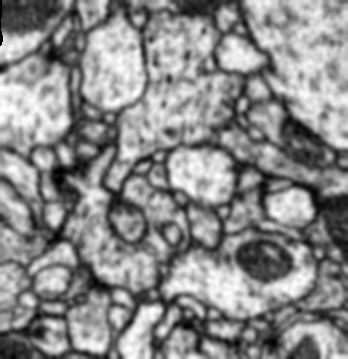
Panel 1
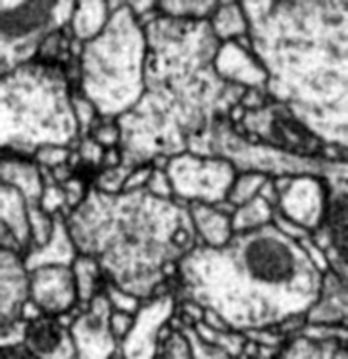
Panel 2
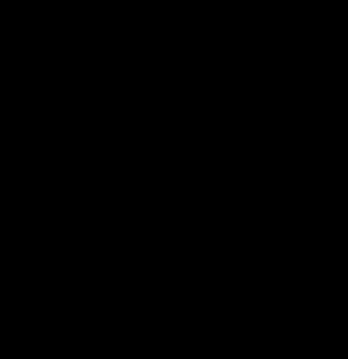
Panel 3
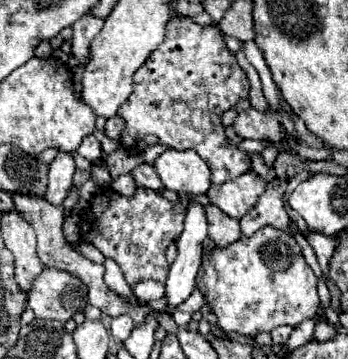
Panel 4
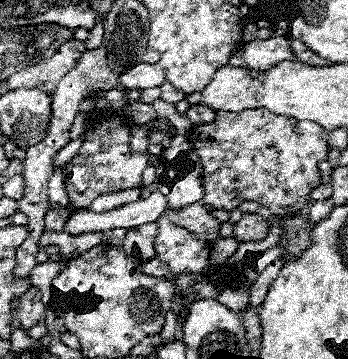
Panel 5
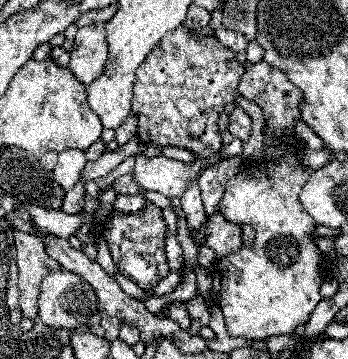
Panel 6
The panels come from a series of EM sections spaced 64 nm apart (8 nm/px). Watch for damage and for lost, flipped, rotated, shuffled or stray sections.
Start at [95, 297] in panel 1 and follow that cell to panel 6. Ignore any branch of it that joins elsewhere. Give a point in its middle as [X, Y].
[92, 350]

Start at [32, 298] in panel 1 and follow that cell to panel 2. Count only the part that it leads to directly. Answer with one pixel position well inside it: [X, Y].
[31, 310]

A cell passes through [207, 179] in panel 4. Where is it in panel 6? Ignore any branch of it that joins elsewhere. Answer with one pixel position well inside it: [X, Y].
[170, 177]

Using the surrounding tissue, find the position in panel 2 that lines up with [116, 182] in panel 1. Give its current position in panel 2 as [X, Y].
[117, 186]

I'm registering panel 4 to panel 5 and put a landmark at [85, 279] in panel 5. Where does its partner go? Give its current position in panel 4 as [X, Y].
[236, 298]

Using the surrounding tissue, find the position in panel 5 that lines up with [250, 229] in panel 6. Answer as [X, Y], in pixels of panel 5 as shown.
[154, 268]

